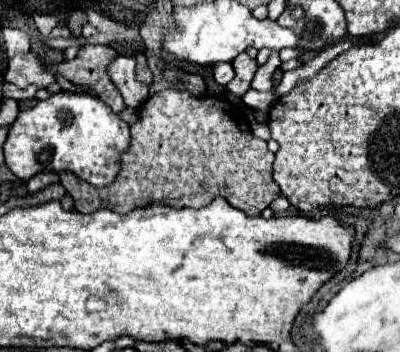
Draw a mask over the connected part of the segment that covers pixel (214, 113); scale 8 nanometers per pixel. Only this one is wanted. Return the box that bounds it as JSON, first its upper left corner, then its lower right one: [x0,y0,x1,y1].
[60,89,280,217]

